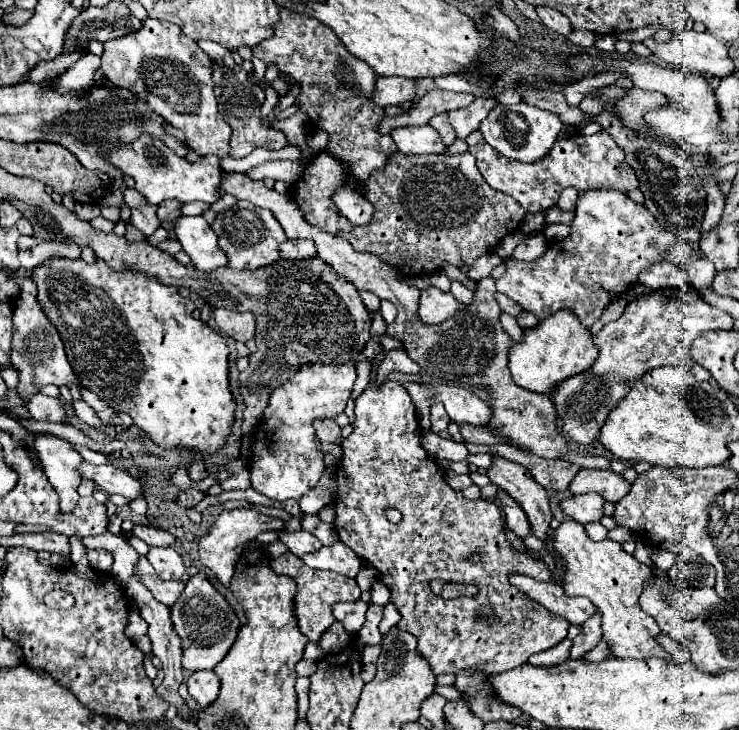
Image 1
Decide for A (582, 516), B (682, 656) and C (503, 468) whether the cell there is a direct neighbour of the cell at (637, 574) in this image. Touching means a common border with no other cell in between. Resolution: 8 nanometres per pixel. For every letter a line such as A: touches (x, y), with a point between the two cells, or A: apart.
A: touches (576, 520)
B: touches (663, 646)
C: touches (552, 545)

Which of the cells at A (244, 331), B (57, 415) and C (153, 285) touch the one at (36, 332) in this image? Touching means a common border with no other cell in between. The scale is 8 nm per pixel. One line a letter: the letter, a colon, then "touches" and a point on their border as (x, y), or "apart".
A: apart
B: touches (30, 396)
C: touches (53, 326)

